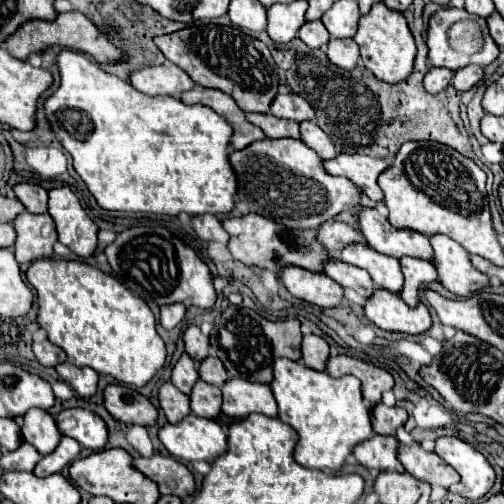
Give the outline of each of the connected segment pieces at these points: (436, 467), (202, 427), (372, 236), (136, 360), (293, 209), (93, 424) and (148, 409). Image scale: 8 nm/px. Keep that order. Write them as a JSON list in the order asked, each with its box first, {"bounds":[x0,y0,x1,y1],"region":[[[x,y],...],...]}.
[{"bounds":[398,445,460,489],"region":[[[400,445],[398,459],[410,475],[430,485],[450,489],[452,485],[460,483],[460,475],[446,461],[442,461],[436,453],[424,451],[420,445],[414,445],[414,447]]]},{"bounds":[158,415,228,463],"region":[[[188,415],[176,425],[164,425],[158,433],[162,445],[172,457],[182,461],[208,461],[212,463],[228,451],[228,437],[222,427],[204,417]]]},{"bounds":[356,207,432,261],"region":[[[360,207],[356,213],[358,229],[366,237],[368,245],[384,255],[400,259],[402,255],[412,255],[432,261],[432,247],[426,235],[410,229],[396,229],[386,217],[382,217],[372,207]]]},{"bounds":[26,259,166,387],"region":[[[40,259],[28,267],[26,279],[38,291],[38,305],[40,305],[38,325],[46,329],[48,339],[54,345],[66,351],[68,359],[74,365],[92,367],[94,371],[102,375],[112,375],[114,379],[128,383],[128,385],[136,385],[136,387],[146,385],[156,375],[156,371],[164,365],[166,345],[156,331],[154,313],[150,311],[144,299],[130,293],[130,289],[126,289],[112,275],[106,275],[104,271],[88,263],[80,263],[80,261]]]},{"bounds":[230,139,360,229],"region":[[[262,139],[258,143],[250,143],[250,147],[242,151],[230,153],[230,165],[236,173],[238,191],[236,197],[244,205],[250,207],[252,213],[274,219],[288,229],[318,229],[320,223],[332,219],[346,207],[356,207],[360,203],[360,189],[350,183],[346,177],[332,177],[322,169],[322,159],[304,145],[300,139]]]},{"bounds":[56,407,108,449],"region":[[[74,407],[64,409],[56,415],[56,425],[62,435],[76,439],[82,447],[88,449],[102,449],[108,441],[108,429],[106,423],[92,411]]]},{"bounds":[104,385,158,427],"region":[[[108,385],[104,389],[104,407],[114,419],[128,425],[148,427],[158,419],[158,409],[150,403],[150,399],[124,385]]]}]

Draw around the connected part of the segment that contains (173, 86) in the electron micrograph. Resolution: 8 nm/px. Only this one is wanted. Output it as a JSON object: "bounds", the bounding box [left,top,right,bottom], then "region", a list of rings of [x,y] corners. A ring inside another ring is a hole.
{"bounds":[130,63,194,95],"region":[[[174,63],[142,67],[130,73],[130,85],[146,95],[172,95],[188,91],[194,87],[194,81]]]}

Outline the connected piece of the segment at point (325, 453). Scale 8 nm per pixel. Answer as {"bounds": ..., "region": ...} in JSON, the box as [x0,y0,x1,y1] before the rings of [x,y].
{"bounds":[270,359,374,471],"region":[[[290,359],[274,361],[274,381],[270,383],[278,401],[278,419],[292,425],[300,441],[294,451],[294,459],[312,469],[340,471],[350,451],[374,435],[370,423],[370,409],[362,399],[358,377],[344,375],[340,379],[330,377],[324,371],[314,371],[304,363]]]}

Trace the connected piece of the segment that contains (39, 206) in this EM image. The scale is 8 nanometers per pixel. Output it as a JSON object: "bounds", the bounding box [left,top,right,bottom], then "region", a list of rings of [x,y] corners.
{"bounds":[14,183,48,213],"region":[[[18,183],[14,187],[16,197],[22,201],[26,211],[30,213],[46,213],[48,211],[48,191],[34,183]]]}

